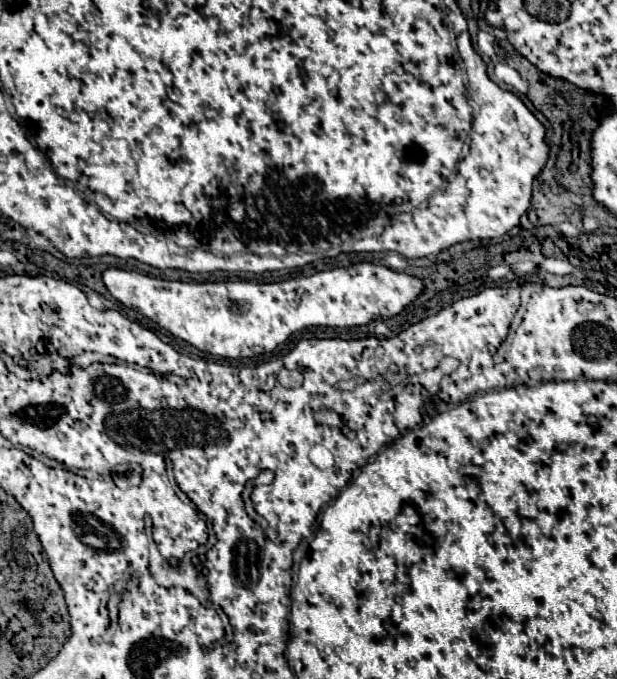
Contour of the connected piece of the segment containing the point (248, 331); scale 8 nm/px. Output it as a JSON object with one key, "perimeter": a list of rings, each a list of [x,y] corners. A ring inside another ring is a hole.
{"perimeter":[[[367,261],[279,283],[249,283],[239,279],[183,283],[123,269],[107,269],[103,283],[119,303],[137,309],[193,347],[225,359],[273,351],[291,333],[305,327],[355,327],[367,325],[375,317],[395,317],[425,289],[423,281],[413,275]]]}

